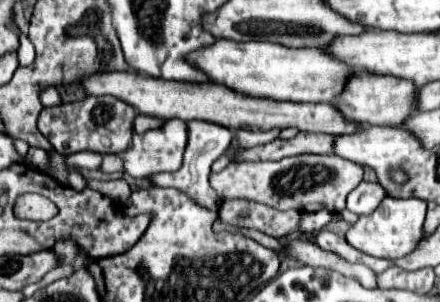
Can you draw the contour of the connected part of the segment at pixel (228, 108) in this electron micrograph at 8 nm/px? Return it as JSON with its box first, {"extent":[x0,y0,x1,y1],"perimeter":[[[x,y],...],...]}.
{"extent":[81,72,357,134],"perimeter":[[[107,72],[107,74],[91,74],[91,78],[83,78],[81,88],[85,90],[87,96],[115,96],[127,104],[131,104],[139,114],[143,116],[153,116],[153,118],[161,118],[161,120],[171,120],[171,118],[179,118],[179,120],[207,120],[207,122],[215,122],[215,124],[223,124],[227,128],[247,128],[247,130],[269,130],[269,128],[297,128],[297,130],[307,130],[307,132],[325,132],[325,134],[351,134],[357,132],[357,126],[351,124],[349,120],[345,120],[341,116],[341,112],[331,106],[331,104],[315,104],[315,102],[307,102],[307,104],[297,104],[297,102],[277,102],[277,100],[269,100],[269,98],[249,98],[243,96],[235,90],[229,90],[227,86],[221,84],[213,84],[213,82],[167,82],[163,78],[151,78],[139,72]]]}

